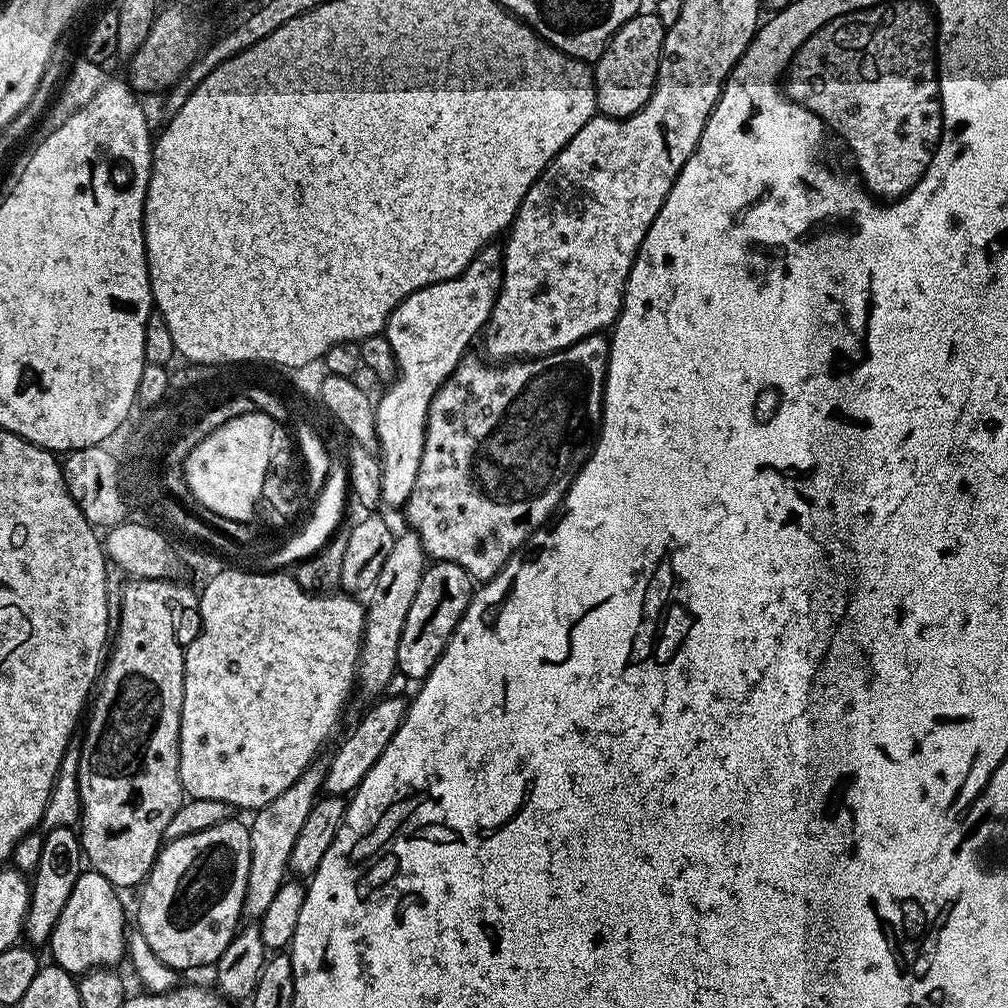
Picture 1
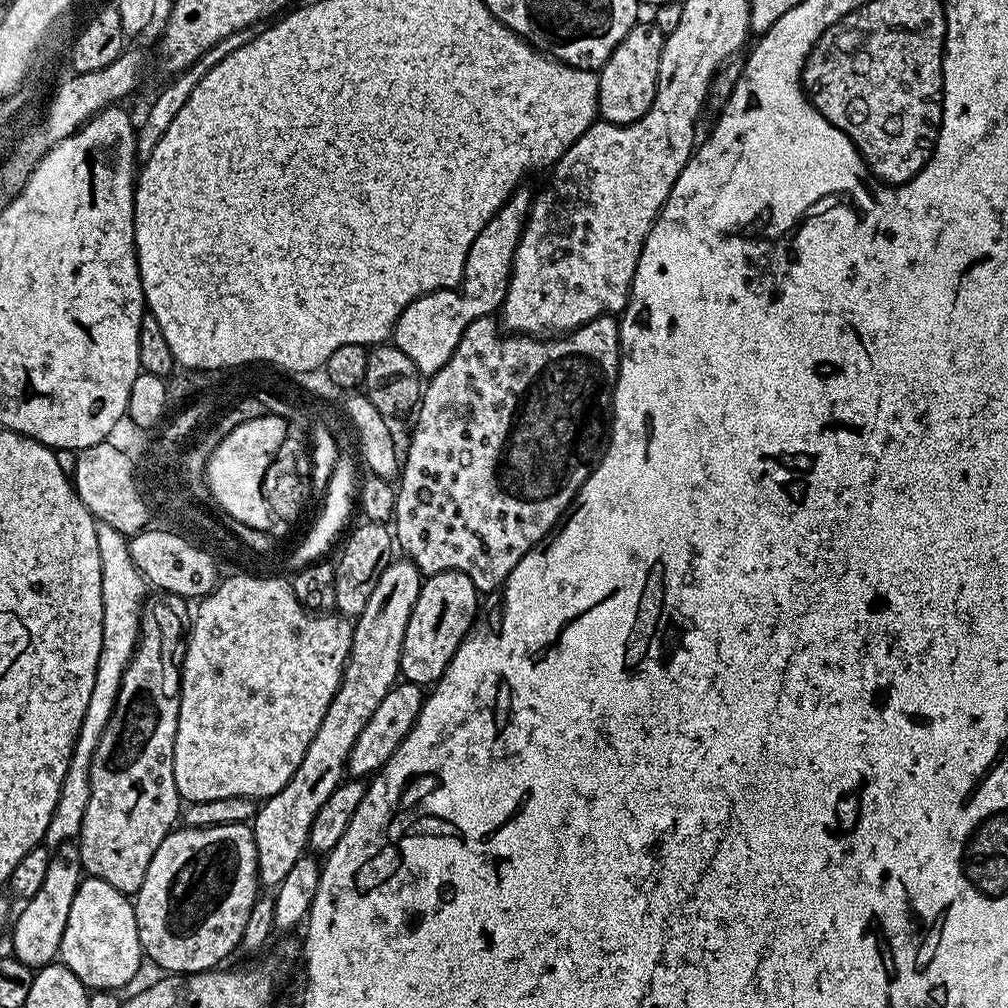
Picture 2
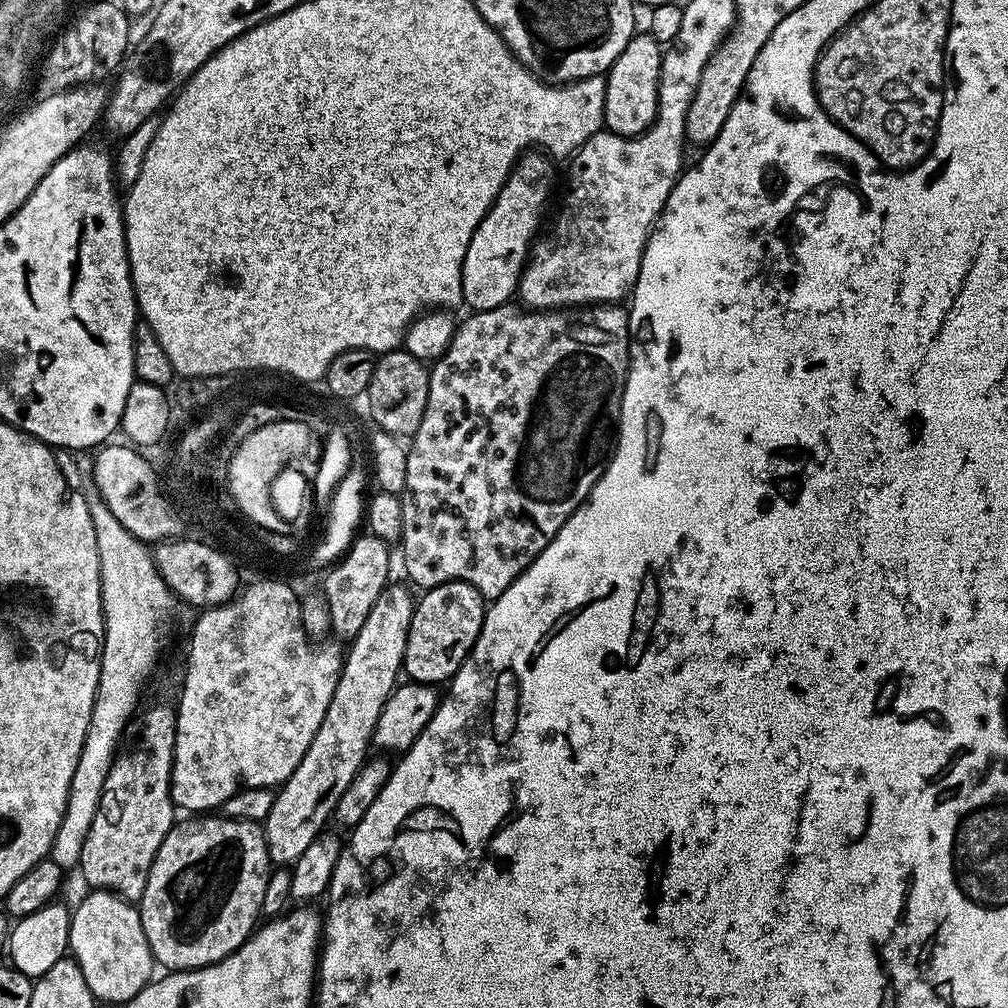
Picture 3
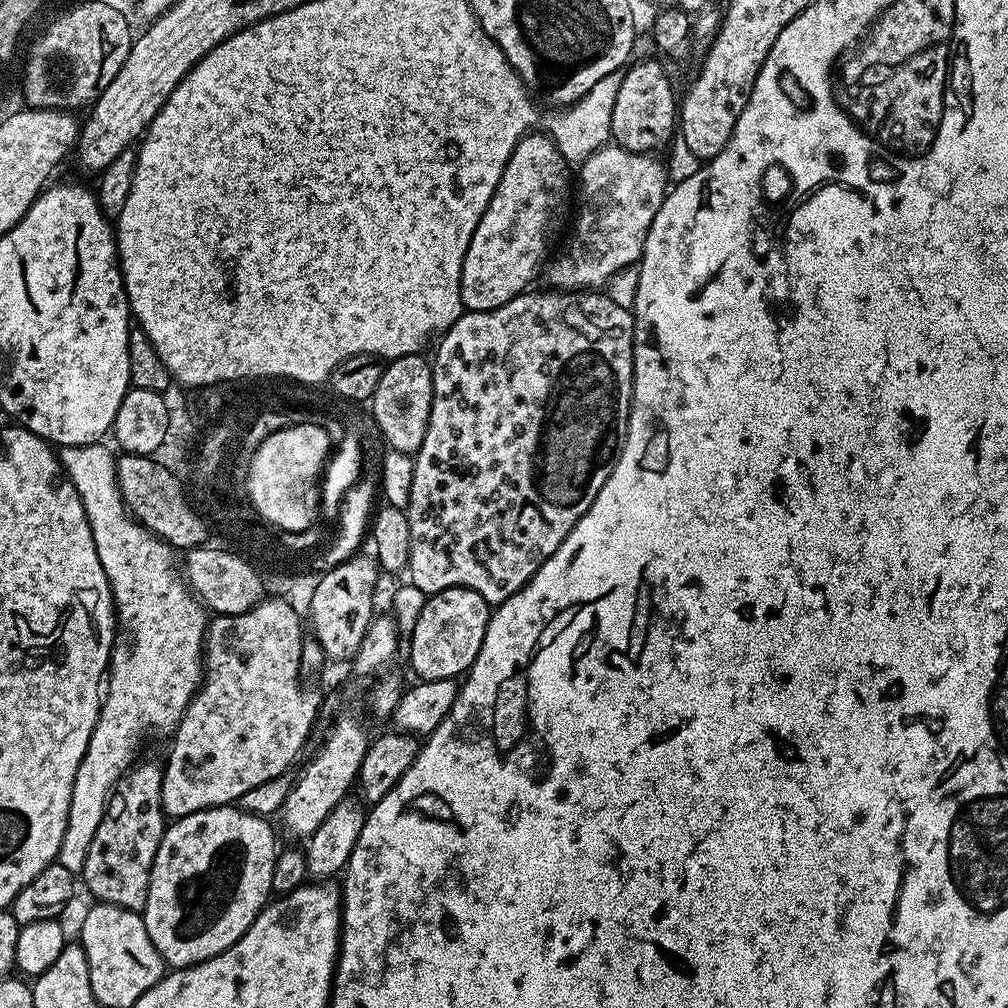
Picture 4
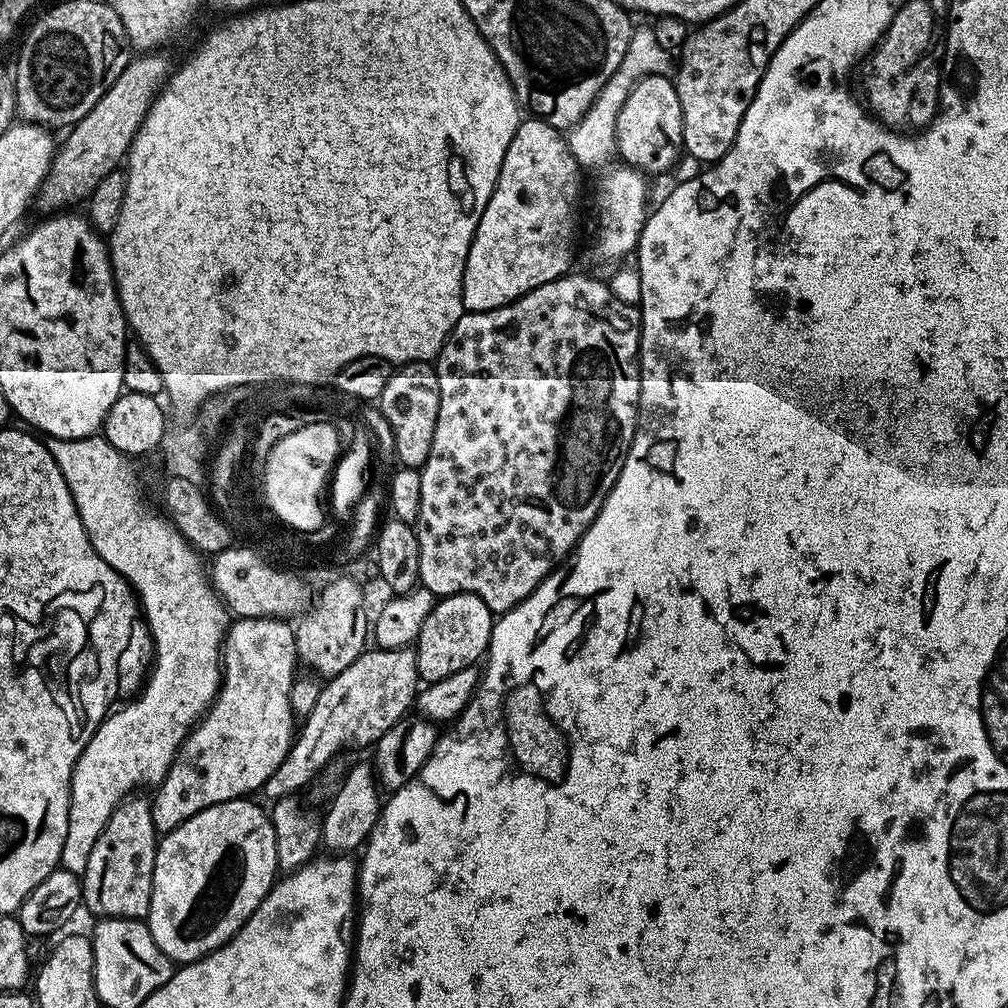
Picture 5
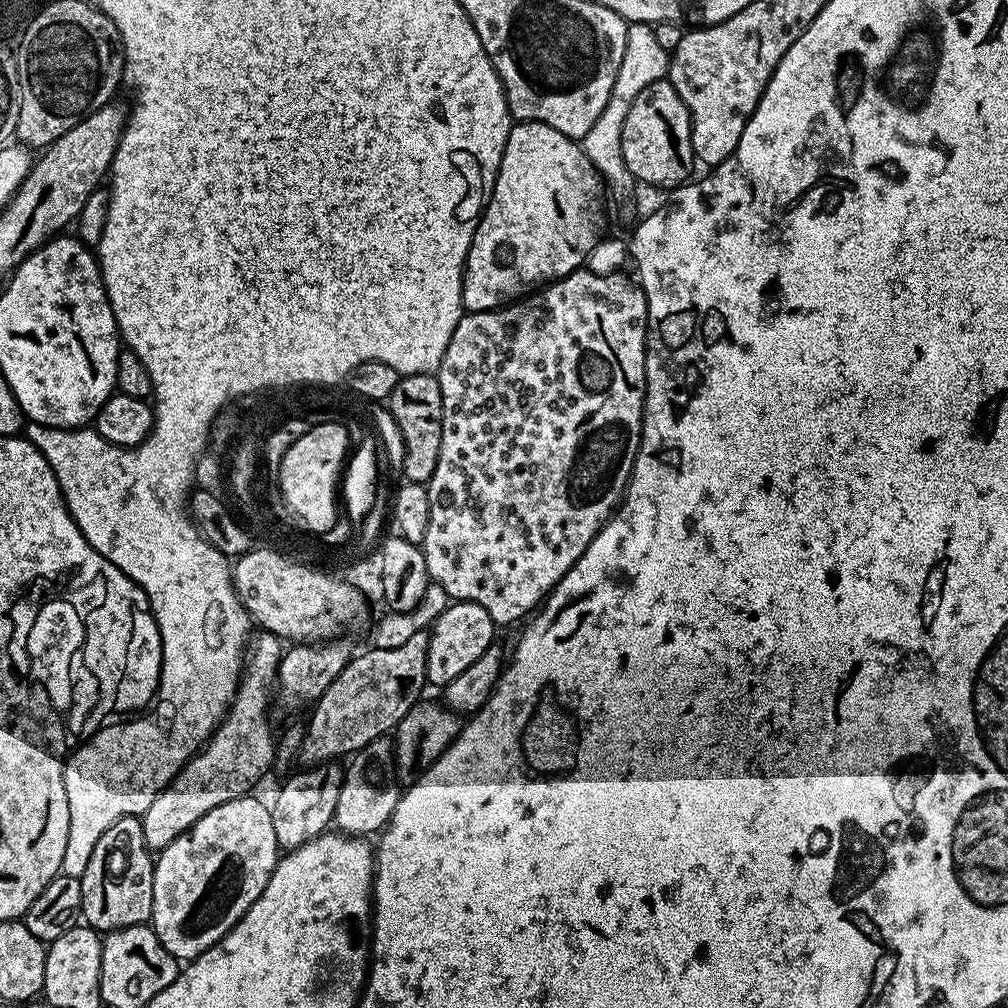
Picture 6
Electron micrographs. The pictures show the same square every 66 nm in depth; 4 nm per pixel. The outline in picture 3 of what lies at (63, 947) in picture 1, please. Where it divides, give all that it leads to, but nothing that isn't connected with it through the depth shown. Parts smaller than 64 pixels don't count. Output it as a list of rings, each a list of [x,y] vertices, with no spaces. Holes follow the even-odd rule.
[[[92,890],[87,894],[89,896],[82,897],[77,908],[71,909],[68,952],[82,970],[82,978],[86,978],[86,986],[90,986],[97,1001],[104,1003],[105,1000],[108,1004],[127,1005],[128,1001],[135,998],[153,979],[154,961],[150,942],[146,942],[146,930],[142,930],[139,907],[120,896],[115,896],[112,892]]]

